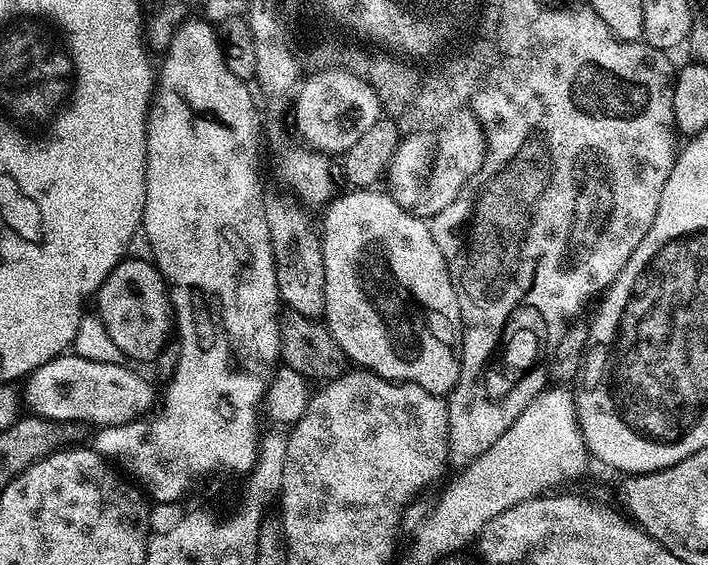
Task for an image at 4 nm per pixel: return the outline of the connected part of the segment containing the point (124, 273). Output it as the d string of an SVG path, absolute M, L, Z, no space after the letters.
M125 258L102 282L94 297L95 311L106 326L106 334L114 346L122 350L129 360L152 360L164 348L168 331L174 328L174 313L170 303L170 288L164 275L151 259L132 260Z

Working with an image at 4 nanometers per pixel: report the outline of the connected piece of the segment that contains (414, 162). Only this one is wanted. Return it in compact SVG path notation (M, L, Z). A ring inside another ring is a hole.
M475 112L464 116L464 120L460 120L460 116L452 116L452 120L448 120L436 135L422 134L401 140L386 177L387 187L398 206L418 217L431 218L446 210L446 206L450 206L450 202L454 202L454 198L468 187L484 164L486 153L484 127L472 124L474 116Z

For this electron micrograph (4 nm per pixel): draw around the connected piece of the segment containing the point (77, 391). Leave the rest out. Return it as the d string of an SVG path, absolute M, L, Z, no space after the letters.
M65 354L38 366L23 381L22 404L29 413L44 420L87 422L96 426L115 426L121 422L136 422L152 404L152 388L124 364L94 362L75 354Z

